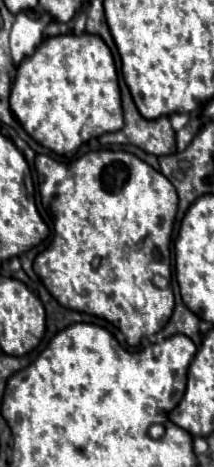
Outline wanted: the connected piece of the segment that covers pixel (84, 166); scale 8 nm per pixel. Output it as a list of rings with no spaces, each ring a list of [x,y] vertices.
[[[113,149],[89,151],[89,153],[85,153],[83,157],[79,157],[75,161],[57,161],[51,155],[37,155],[35,167],[37,167],[37,175],[39,175],[39,193],[41,193],[41,197],[45,197],[45,201],[49,201],[49,207],[51,207],[51,213],[53,213],[53,239],[51,239],[49,247],[43,253],[39,253],[35,257],[35,261],[33,261],[33,269],[41,277],[43,285],[49,289],[49,293],[63,307],[83,311],[83,313],[89,313],[89,315],[97,315],[97,317],[103,317],[109,323],[113,323],[117,329],[123,331],[129,345],[139,345],[143,341],[143,337],[155,335],[169,321],[169,317],[173,313],[173,305],[175,305],[171,287],[159,289],[159,287],[153,285],[153,279],[157,275],[163,277],[163,279],[169,279],[169,275],[171,275],[169,243],[171,243],[173,223],[175,223],[175,215],[177,215],[177,191],[171,185],[171,181],[165,179],[165,175],[155,171],[151,165],[141,161],[137,155],[133,155],[129,151],[113,151]]]

